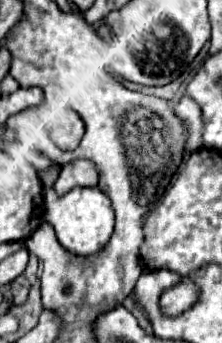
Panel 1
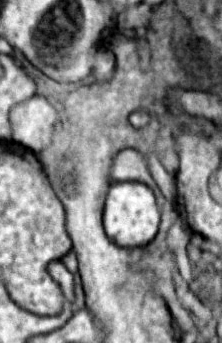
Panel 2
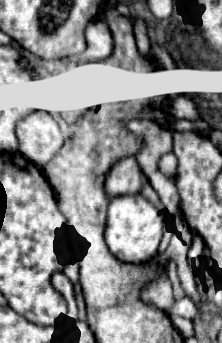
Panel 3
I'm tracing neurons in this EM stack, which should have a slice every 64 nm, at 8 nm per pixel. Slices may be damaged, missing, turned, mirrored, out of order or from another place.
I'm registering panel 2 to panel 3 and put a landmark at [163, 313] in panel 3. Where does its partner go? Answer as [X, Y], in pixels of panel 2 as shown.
[161, 300]

